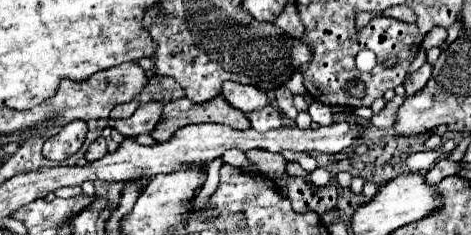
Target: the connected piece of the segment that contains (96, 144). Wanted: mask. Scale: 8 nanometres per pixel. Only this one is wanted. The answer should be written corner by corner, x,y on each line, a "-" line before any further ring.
99,137
99,139
95,139
95,141
89,145
89,149
87,149
87,153
85,153
85,159
87,159
87,163
89,163
89,161
97,161
97,157
105,157
105,153
107,153
105,137

